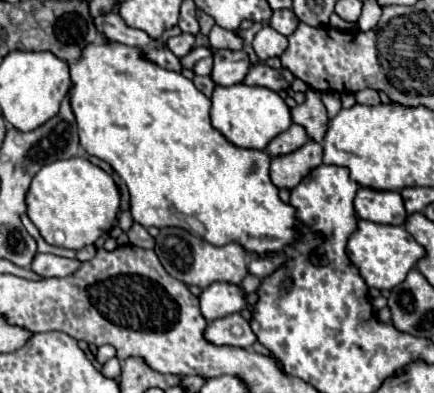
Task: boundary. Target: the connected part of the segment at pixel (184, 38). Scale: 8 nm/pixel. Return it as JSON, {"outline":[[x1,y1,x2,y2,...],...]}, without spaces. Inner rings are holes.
{"outline":[[181,32,179,36,173,36,167,40,167,48,177,56,185,56,191,48,193,48,193,42,195,42,195,36,193,34,187,34,187,32]]}

